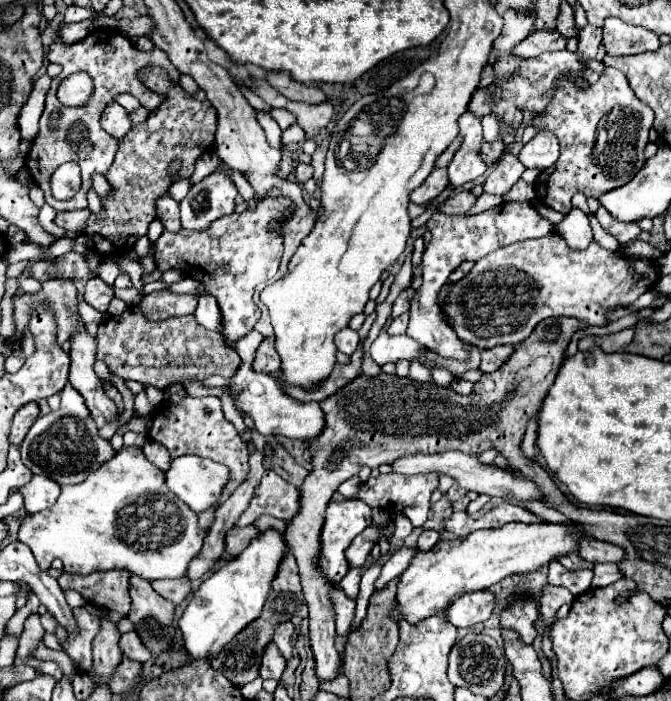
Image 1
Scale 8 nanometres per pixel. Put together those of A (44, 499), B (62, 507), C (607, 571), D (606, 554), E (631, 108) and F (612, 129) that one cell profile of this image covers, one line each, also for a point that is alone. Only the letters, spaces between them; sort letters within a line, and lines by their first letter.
A
B
C
D
E F

